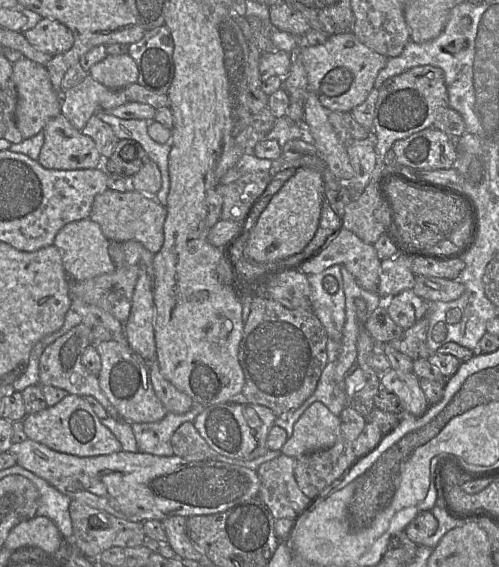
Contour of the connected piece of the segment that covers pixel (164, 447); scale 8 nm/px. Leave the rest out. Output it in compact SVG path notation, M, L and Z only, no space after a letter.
M193 402L192 408L184 414L167 412L164 418L154 423L132 423L139 452L157 456L172 456L171 437L184 422L193 422L204 410L204 406Z

